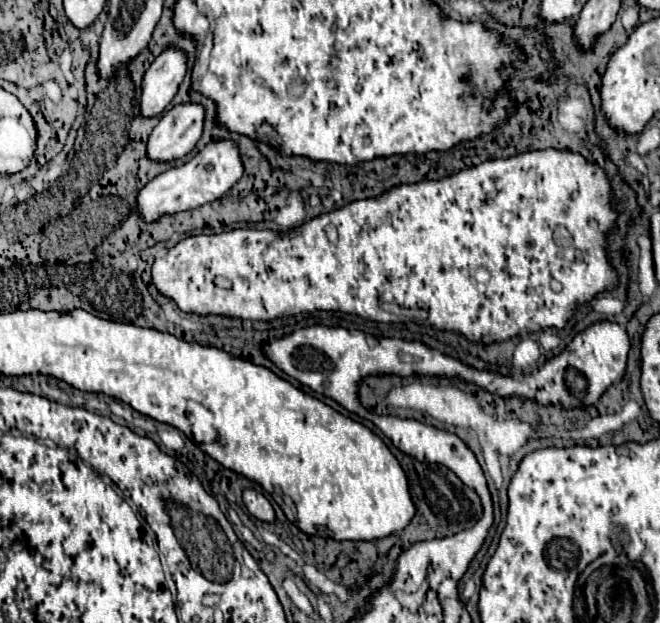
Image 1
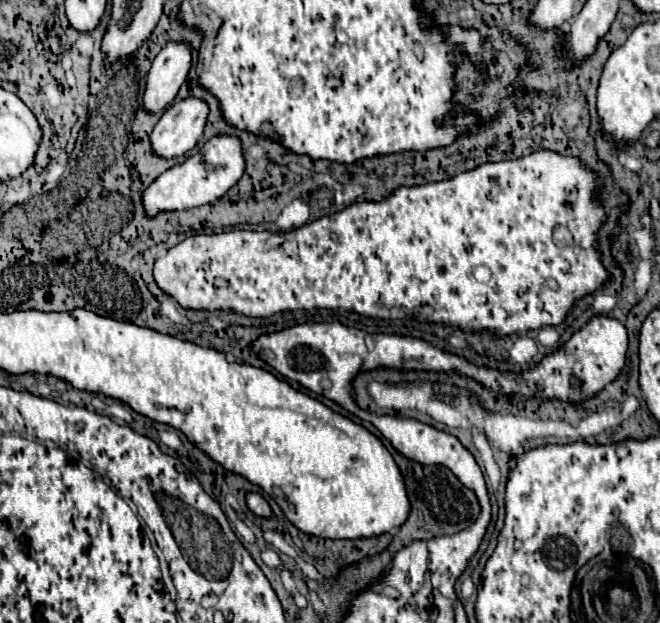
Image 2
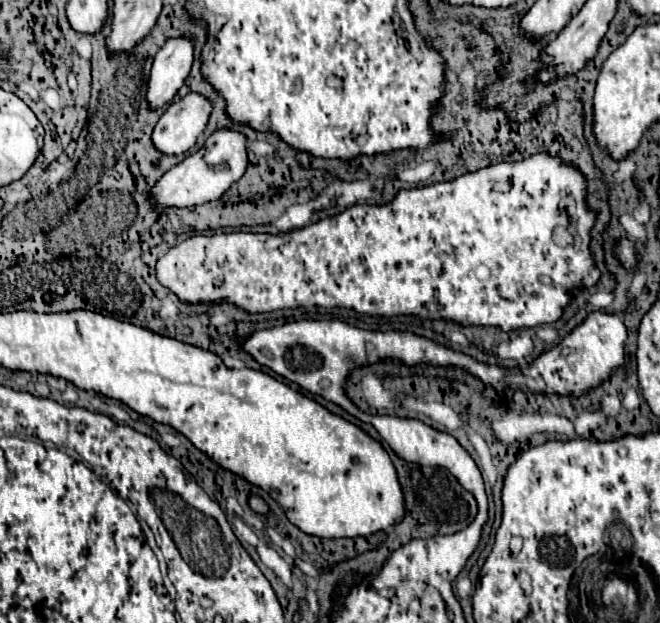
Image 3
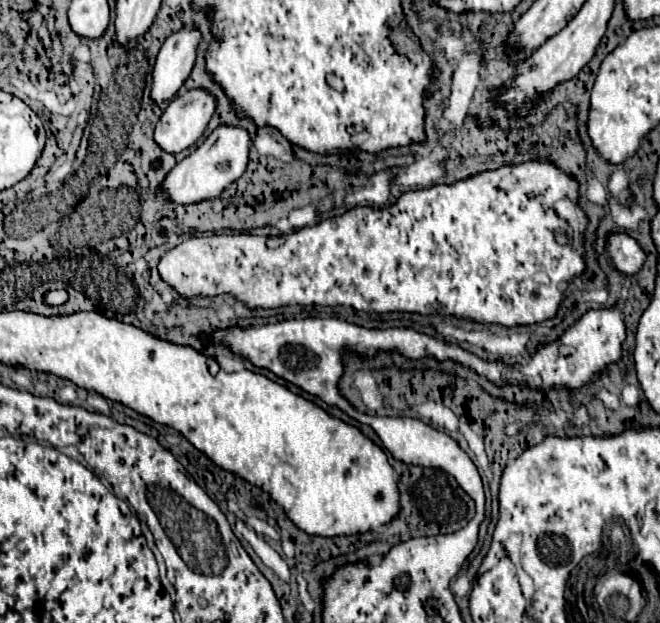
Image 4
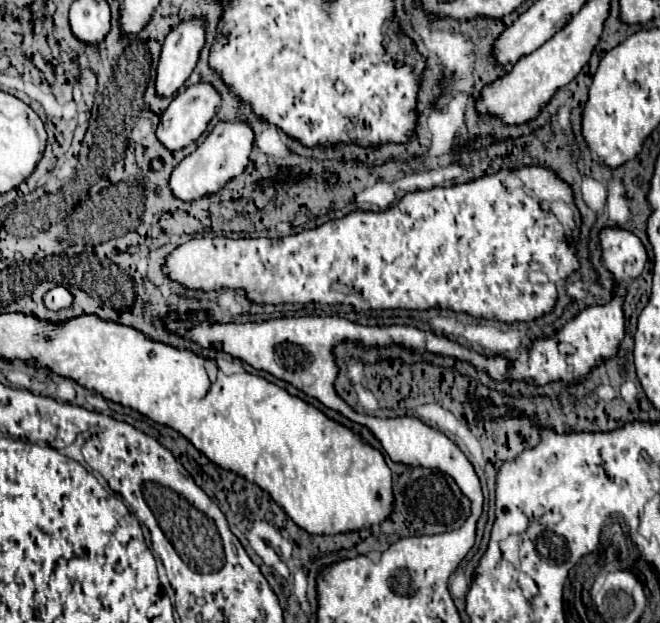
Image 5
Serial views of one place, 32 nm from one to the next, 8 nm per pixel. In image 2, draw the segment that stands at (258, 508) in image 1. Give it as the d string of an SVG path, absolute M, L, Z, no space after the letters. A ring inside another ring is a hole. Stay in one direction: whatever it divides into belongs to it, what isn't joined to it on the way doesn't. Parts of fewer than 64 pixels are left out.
M248 492L248 494L246 494L246 506L248 506L250 512L254 512L258 518L270 518L270 516L272 516L270 504L268 504L258 492Z

